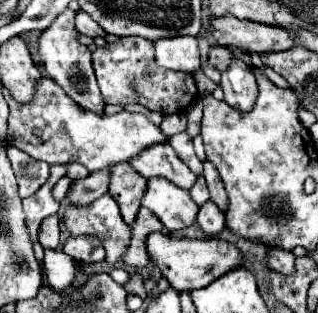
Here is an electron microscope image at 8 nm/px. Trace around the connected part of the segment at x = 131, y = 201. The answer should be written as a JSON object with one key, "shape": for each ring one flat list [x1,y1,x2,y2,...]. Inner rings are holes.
{"shape":[[129,163,111,165,109,195,115,197,125,223,135,221,135,215,141,207,141,197,143,197,145,185,147,185,147,179,143,179,137,171,133,171]]}

